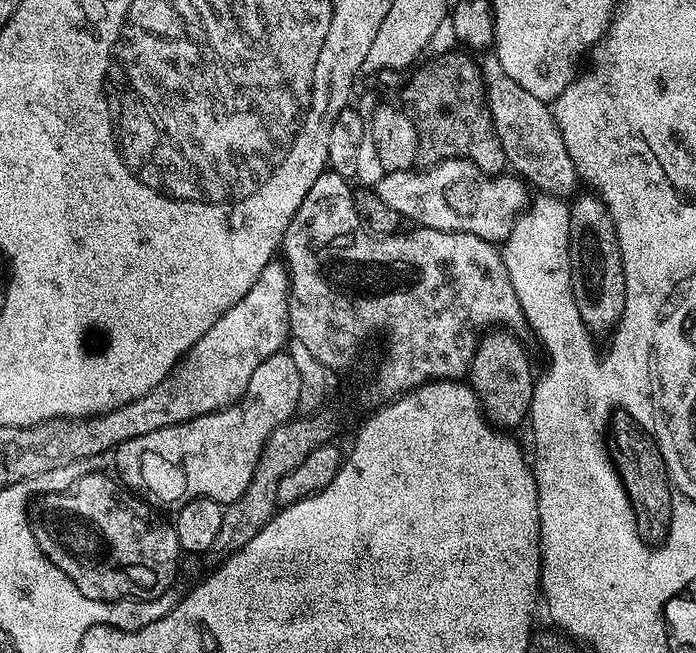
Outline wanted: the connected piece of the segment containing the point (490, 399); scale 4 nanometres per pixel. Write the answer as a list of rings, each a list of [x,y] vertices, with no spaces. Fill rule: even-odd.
[[[496,328],[481,335],[469,364],[468,382],[480,400],[481,408],[493,423],[511,428],[529,415],[533,400],[535,373],[530,360],[511,331]]]

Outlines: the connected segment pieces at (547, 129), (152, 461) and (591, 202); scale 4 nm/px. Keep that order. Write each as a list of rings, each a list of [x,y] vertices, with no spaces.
[[[485,51],[481,56],[484,57],[478,60],[480,77],[484,79],[484,94],[488,98],[496,137],[502,142],[507,167],[529,185],[540,188],[541,193],[557,198],[571,197],[577,191],[576,167],[556,125],[553,109],[545,101],[534,98],[534,94],[522,90],[522,86],[502,70],[502,62],[498,62],[495,51]]]
[[[286,350],[270,354],[270,358],[266,358],[266,362],[258,366],[258,370],[254,370],[250,386],[246,386],[244,396],[238,403],[181,424],[142,434],[142,438],[130,438],[122,442],[114,449],[115,471],[120,471],[119,479],[135,495],[153,506],[179,506],[186,500],[197,500],[199,496],[210,498],[221,506],[232,504],[246,490],[246,486],[249,486],[258,456],[271,432],[297,415],[300,391],[305,391],[305,388],[306,385],[300,381],[298,369],[294,366],[294,360]]]
[[[594,194],[579,196],[577,195],[569,205],[571,216],[568,227],[568,257],[570,258],[571,294],[574,302],[577,303],[578,312],[585,326],[596,334],[604,331],[607,333],[620,321],[620,315],[624,309],[626,284],[619,240],[612,217],[601,207],[598,197]]]

